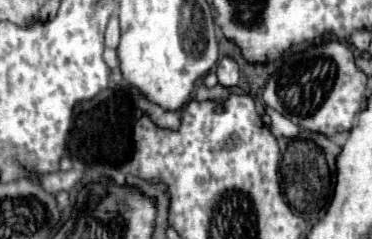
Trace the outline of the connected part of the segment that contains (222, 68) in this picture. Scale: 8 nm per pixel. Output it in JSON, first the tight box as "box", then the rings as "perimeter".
{"box":[217,57,239,87],"perimeter":[[[223,57],[221,61],[219,61],[219,65],[217,65],[217,79],[219,79],[219,85],[223,85],[223,87],[235,87],[237,85],[237,81],[239,81],[239,67],[237,67],[237,63],[233,61],[233,59],[229,59],[229,57]]]}

